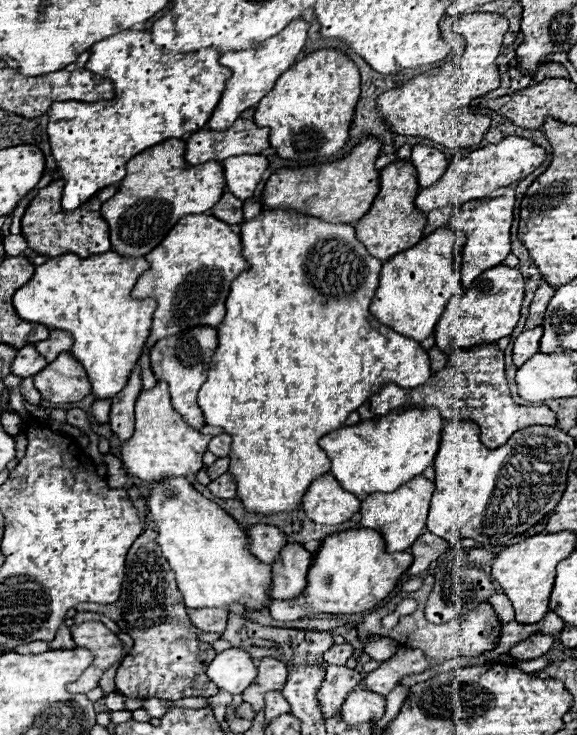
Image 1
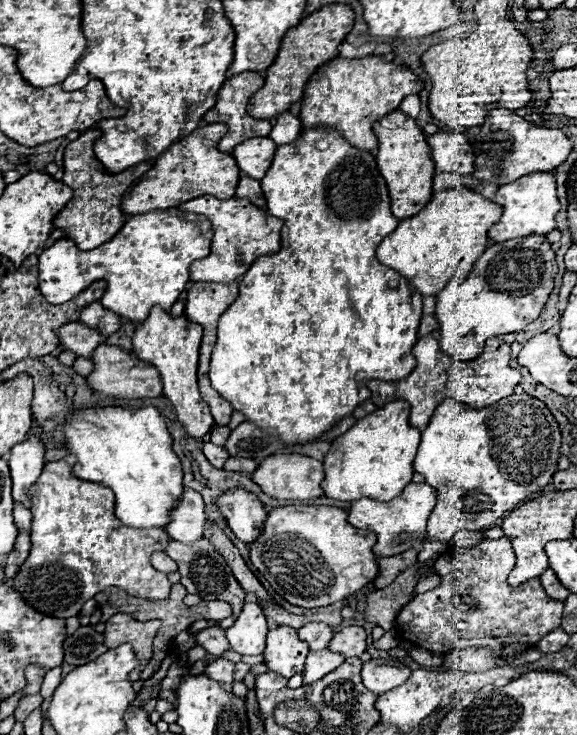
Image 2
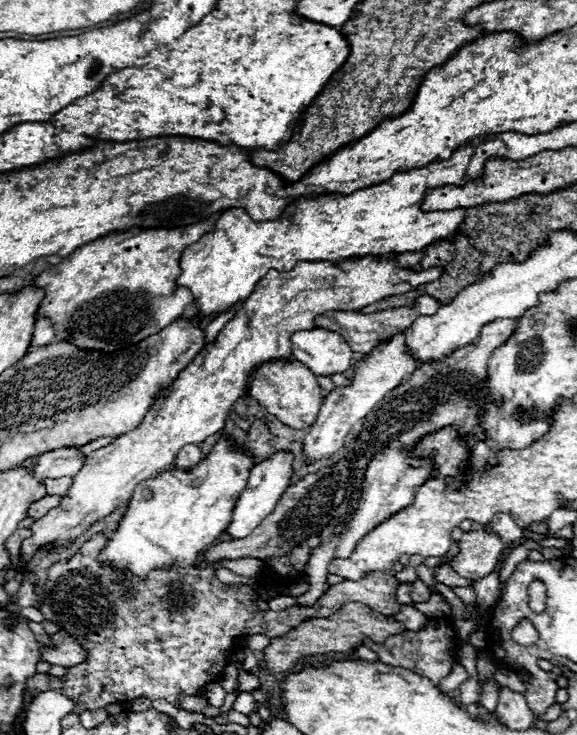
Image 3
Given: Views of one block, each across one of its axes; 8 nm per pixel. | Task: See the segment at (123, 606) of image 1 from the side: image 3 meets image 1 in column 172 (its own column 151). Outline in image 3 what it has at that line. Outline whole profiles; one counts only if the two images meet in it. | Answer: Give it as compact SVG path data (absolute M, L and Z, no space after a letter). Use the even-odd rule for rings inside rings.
M96 534L88 542L80 546L80 550L66 562L66 564L54 564L48 572L48 580L44 584L44 598L38 606L38 610L44 614L46 620L52 620L60 624L66 632L74 634L88 650L86 662L68 668L68 674L62 678L50 674L38 674L28 678L28 694L40 694L46 690L56 690L76 702L74 714L82 714L84 710L96 710L106 708L112 702L122 702L122 696L126 700L134 698L148 698L158 700L164 698L172 706L180 708L178 696L180 692L194 696L200 688L214 682L218 674L221 674L231 661L234 653L234 638L242 634L266 634L268 638L280 638L288 634L294 626L298 626L304 620L310 618L328 618L340 606L346 602L360 602L364 606L370 606L372 610L394 616L400 612L400 602L396 600L396 588L399 583L394 573L372 572L368 578L362 580L344 580L340 584L334 584L312 608L286 608L286 610L260 610L256 604L252 604L252 588L242 584L222 584L214 576L214 568L202 566L202 558L194 566L188 568L166 568L150 572L148 580L134 580L134 598L128 602L122 602L118 588L114 584L116 574L108 566L98 564L98 554L106 546L106 536Z

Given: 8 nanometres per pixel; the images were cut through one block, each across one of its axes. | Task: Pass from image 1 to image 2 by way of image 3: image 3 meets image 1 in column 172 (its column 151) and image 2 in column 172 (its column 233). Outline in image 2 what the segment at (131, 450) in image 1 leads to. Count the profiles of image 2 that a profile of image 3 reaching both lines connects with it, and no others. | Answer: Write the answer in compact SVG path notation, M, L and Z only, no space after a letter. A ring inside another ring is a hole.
M158 306L154 310L150 310L150 316L146 318L146 322L142 322L132 336L134 356L140 362L150 364L160 372L162 394L164 394L164 398L168 398L172 402L178 422L186 428L186 432L192 438L202 438L214 426L210 408L206 406L206 402L202 402L198 384L196 384L200 340L202 340L202 328L198 324L192 324L190 320L186 320L186 316L172 318L170 312L158 308Z

